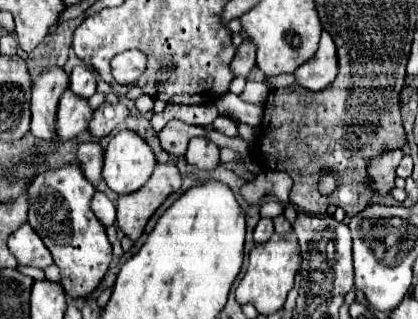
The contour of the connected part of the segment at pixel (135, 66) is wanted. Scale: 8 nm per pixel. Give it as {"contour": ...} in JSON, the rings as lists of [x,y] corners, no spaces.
{"contour":[[[126,50],[114,56],[111,61],[113,74],[120,74],[120,84],[133,84],[145,72],[147,58],[141,50]]]}

